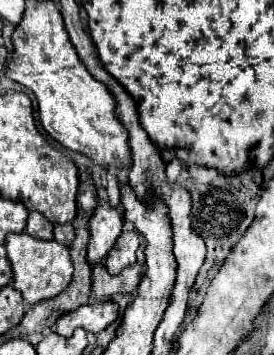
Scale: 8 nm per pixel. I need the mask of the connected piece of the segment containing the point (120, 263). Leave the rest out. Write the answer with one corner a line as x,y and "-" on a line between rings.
123,231
115,243
115,247
109,251
105,259
105,267
111,275
121,273
127,265
133,265
137,261
135,253
139,247
139,233
137,231

